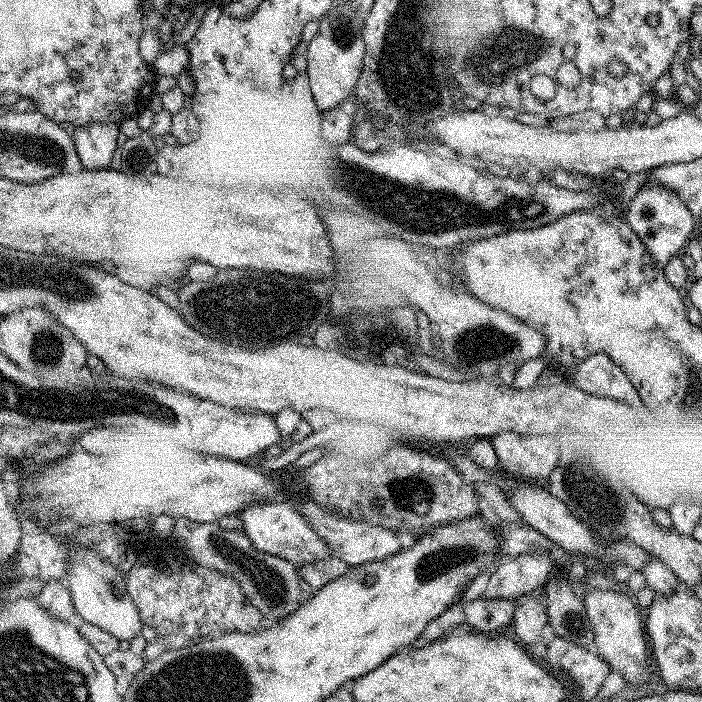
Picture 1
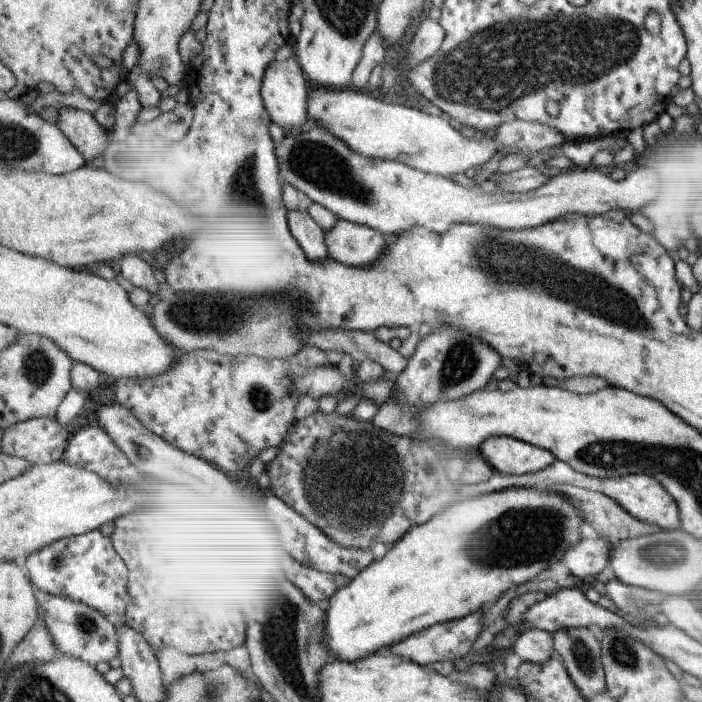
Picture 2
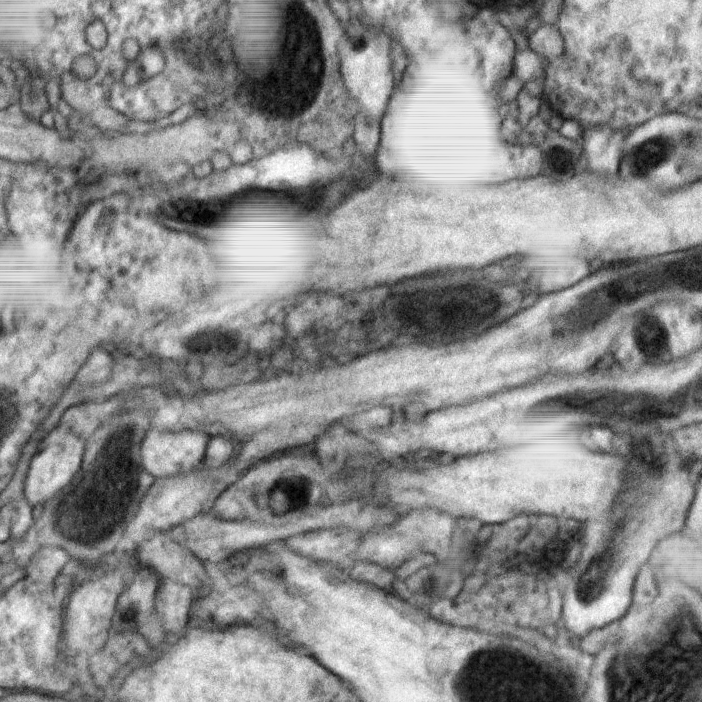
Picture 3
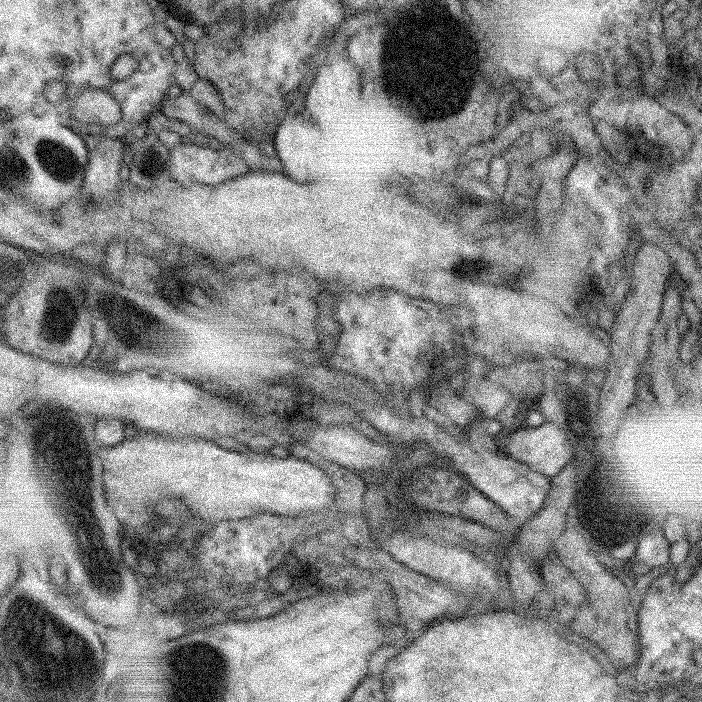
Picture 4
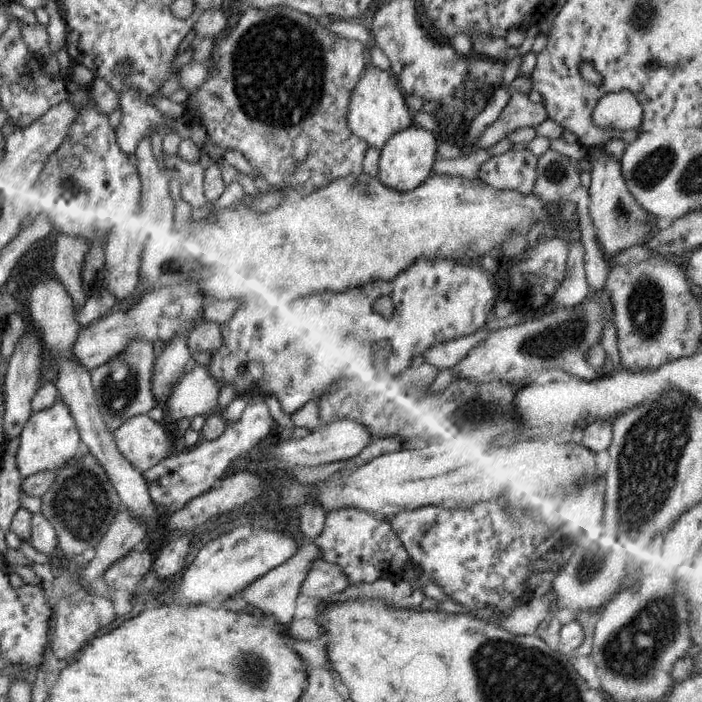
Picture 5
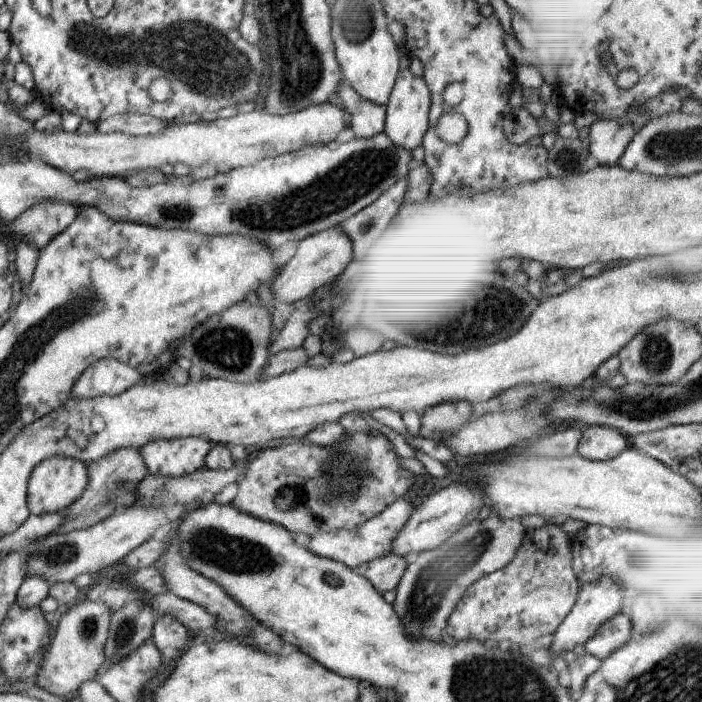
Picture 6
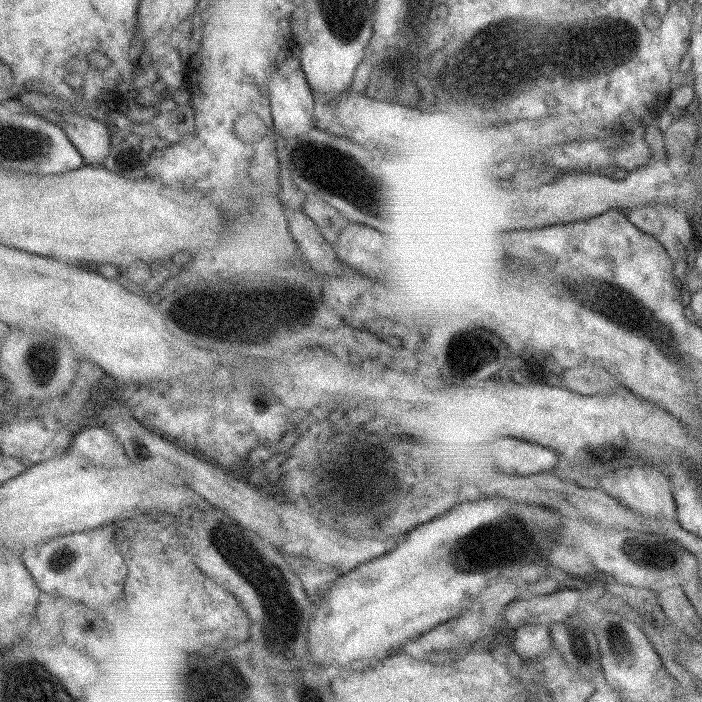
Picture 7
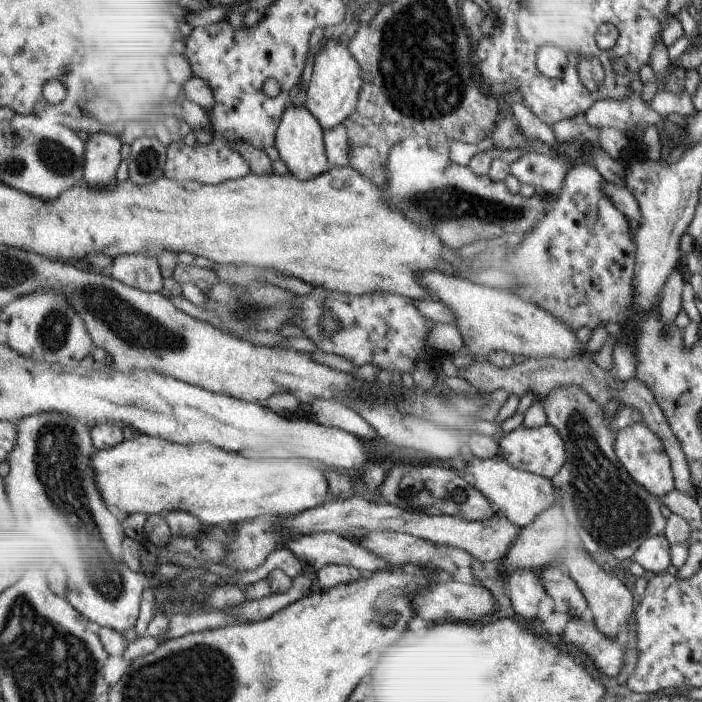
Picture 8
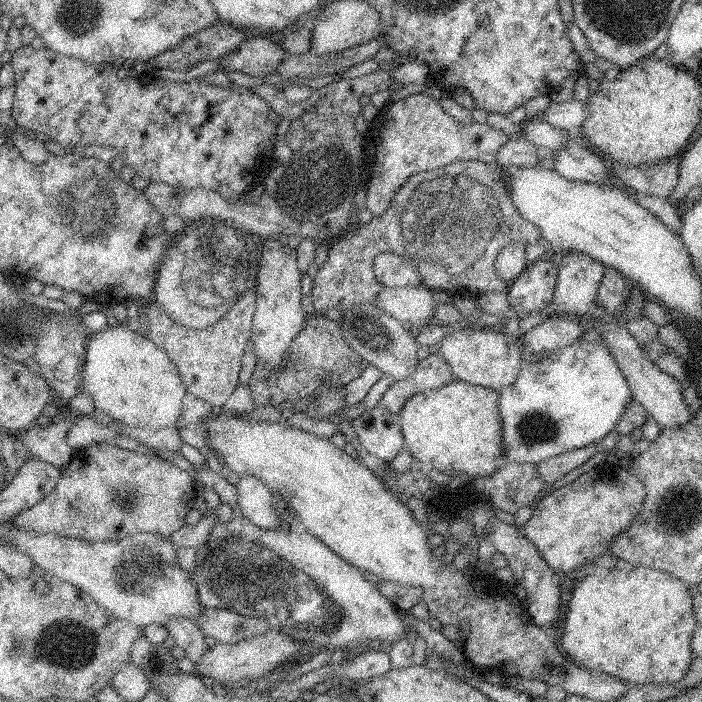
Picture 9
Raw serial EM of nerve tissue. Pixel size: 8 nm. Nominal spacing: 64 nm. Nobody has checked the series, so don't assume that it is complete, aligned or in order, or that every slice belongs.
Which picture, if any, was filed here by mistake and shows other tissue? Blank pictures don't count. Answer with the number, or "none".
9

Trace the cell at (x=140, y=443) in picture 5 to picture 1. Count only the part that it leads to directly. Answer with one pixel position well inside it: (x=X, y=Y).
(x=536, y=457)

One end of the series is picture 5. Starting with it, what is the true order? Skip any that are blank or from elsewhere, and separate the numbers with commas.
5, 4, 8, 3, 1, 6, 7, 2

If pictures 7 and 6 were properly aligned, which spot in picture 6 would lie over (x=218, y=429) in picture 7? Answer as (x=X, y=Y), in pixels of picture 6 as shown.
(x=483, y=429)

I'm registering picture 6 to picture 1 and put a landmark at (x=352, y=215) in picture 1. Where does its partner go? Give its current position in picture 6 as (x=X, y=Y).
(x=349, y=215)

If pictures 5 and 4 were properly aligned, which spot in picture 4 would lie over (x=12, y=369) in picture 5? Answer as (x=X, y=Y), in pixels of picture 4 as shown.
(x=680, y=374)

